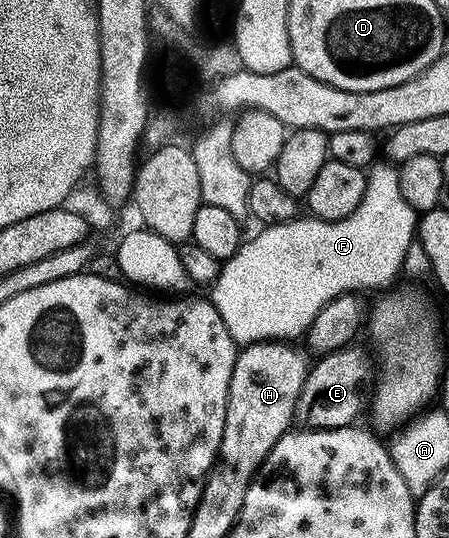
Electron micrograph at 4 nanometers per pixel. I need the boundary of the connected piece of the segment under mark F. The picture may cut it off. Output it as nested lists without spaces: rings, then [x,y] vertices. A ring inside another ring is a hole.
[[[378,159],[367,168],[366,171],[366,185],[362,201],[352,214],[340,220],[328,221],[319,219],[313,215],[304,215],[290,219],[288,222],[274,223],[261,228],[260,233],[256,234],[252,239],[248,238],[241,242],[239,248],[232,254],[232,256],[222,263],[222,269],[218,274],[217,281],[211,284],[210,287],[210,300],[215,309],[220,313],[220,317],[224,318],[224,325],[228,326],[228,333],[231,333],[234,343],[240,347],[252,343],[261,343],[267,341],[292,341],[301,338],[307,328],[310,327],[320,311],[336,296],[341,294],[351,294],[361,292],[360,289],[376,289],[380,291],[383,289],[391,288],[395,283],[394,279],[397,277],[407,255],[408,251],[413,246],[417,236],[417,220],[418,213],[409,205],[402,195],[399,183],[399,168],[389,160]]]

